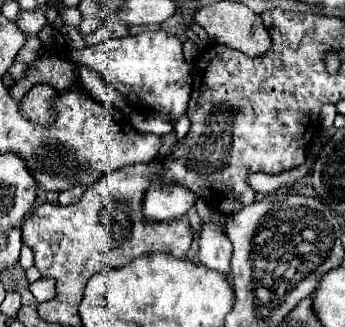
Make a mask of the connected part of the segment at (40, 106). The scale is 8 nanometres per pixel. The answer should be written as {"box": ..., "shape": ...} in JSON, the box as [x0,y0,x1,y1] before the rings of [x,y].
{"box":[21,84,55,124],"shape":[[[37,84],[33,86],[21,100],[23,114],[31,118],[33,122],[47,124],[51,122],[51,104],[53,104],[55,90],[49,84]]]}

